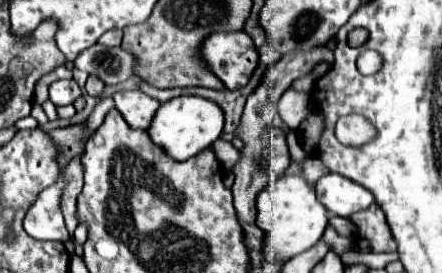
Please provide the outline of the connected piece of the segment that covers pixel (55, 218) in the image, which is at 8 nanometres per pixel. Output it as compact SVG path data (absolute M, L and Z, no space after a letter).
M66 165L60 166L58 181L46 187L38 195L36 203L28 209L24 217L24 229L34 239L50 239L50 241L62 241L62 243L70 239L62 219L62 209L60 209L62 189L66 185L65 169Z

